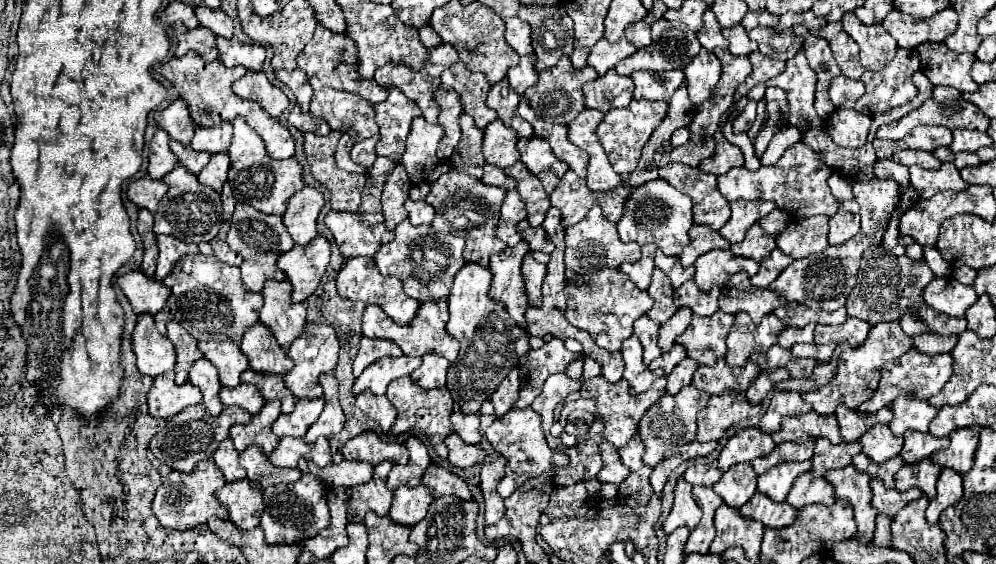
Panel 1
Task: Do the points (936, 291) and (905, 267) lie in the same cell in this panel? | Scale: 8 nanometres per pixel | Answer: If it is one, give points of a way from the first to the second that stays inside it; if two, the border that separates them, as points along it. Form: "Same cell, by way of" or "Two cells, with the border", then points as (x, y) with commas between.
Two cells, with the border (936, 278), (932, 279), (932, 282), (928, 283), (927, 287), (924, 287), (924, 301), (934, 311), (946, 314), (948, 317), (965, 317)

